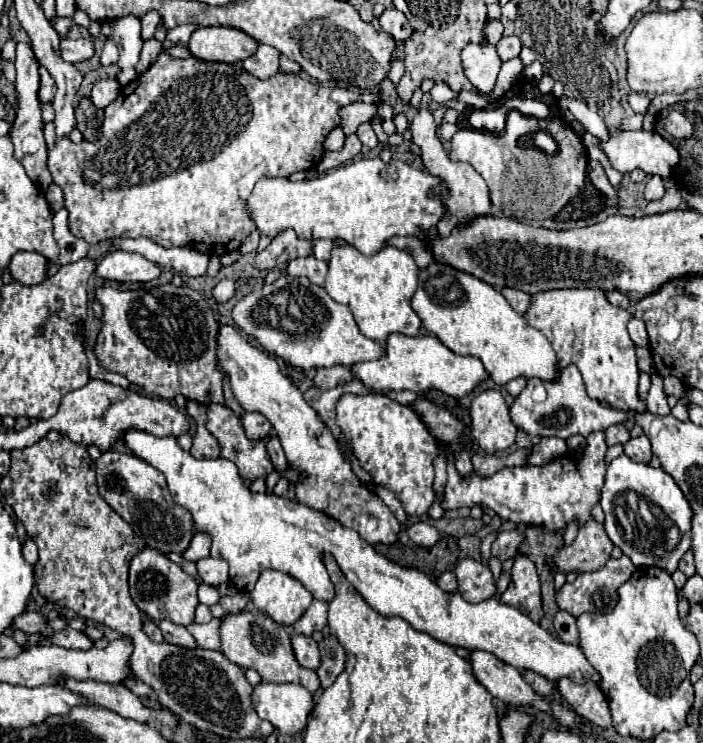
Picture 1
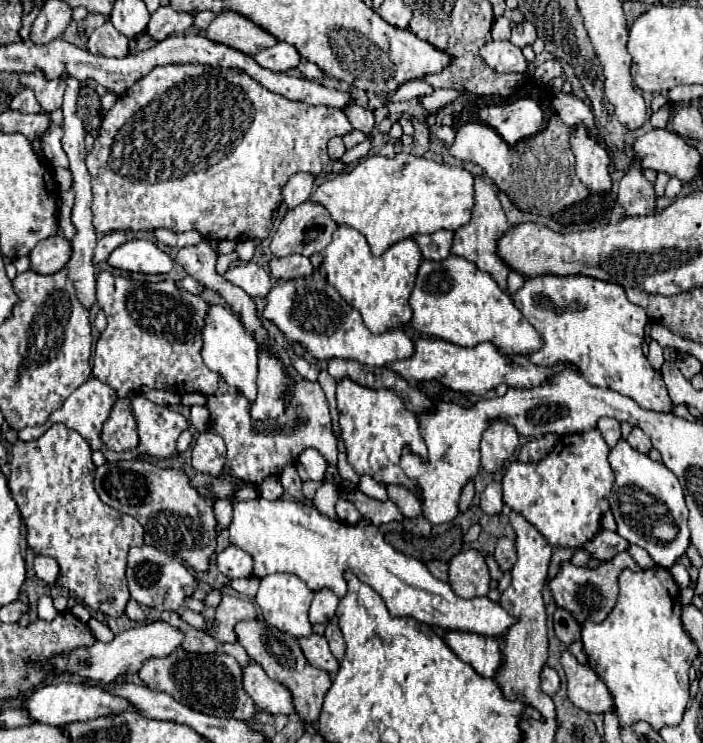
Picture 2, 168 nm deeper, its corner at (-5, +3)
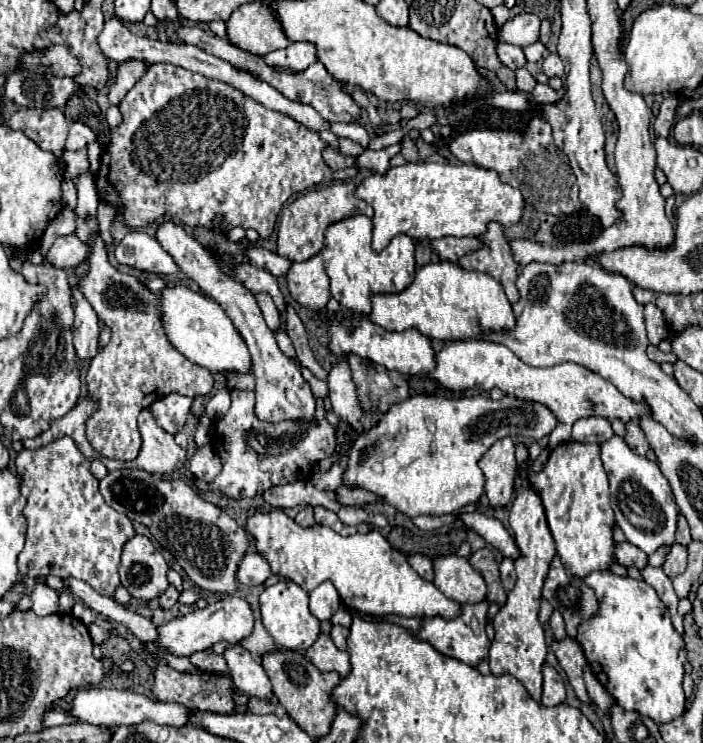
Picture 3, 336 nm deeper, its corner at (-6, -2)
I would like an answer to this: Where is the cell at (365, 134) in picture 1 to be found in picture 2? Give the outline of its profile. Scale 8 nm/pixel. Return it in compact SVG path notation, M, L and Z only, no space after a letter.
M357 103L345 105L341 111L347 115L349 123L351 123L355 129L359 129L359 131L363 131L363 133L367 133L367 135L369 135L369 133L371 133L371 129L375 127L373 113L371 113L371 111L367 111L367 109L363 109L363 107L359 107Z

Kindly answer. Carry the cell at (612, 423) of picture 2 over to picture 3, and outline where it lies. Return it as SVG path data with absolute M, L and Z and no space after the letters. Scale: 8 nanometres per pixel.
M602 416L580 418L580 420L574 422L574 428L572 428L572 440L574 442L596 442L596 444L604 444L612 436L614 436L614 432L612 432L610 420L606 420Z

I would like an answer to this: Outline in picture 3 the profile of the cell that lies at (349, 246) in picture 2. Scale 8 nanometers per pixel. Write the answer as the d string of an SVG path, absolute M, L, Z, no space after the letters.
M352 216L340 220L326 230L326 240L322 248L322 258L326 274L330 278L330 292L340 302L342 308L368 316L372 312L374 294L398 294L406 290L416 274L414 260L414 240L400 234L382 252L370 250L370 228L372 220L368 216Z

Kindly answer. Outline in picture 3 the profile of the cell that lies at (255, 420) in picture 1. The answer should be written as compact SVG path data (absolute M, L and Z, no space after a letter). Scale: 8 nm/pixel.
M172 222L162 224L156 232L156 240L174 258L174 262L180 266L180 270L188 278L192 278L206 296L210 296L214 302L218 302L224 308L228 318L234 322L234 326L246 340L250 356L252 356L252 370L256 376L256 390L254 390L256 392L256 416L266 422L300 420L300 418L314 420L316 398L314 398L314 394L310 394L310 386L302 378L300 366L292 358L282 354L282 350L278 348L272 330L266 326L266 322L262 318L262 312L256 304L254 294L248 288L244 288L240 282L236 282L234 278L224 274L220 270L218 262L214 260L214 256L200 242L196 242L192 236L188 236L182 226L172 224Z

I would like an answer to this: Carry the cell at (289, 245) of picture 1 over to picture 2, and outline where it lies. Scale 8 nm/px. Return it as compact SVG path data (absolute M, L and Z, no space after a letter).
M303 201L281 219L277 233L271 239L271 251L277 257L291 253L311 257L329 245L335 229L337 223L321 203Z

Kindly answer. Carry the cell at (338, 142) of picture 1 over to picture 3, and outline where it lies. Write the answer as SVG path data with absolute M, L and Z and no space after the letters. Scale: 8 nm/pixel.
M328 146L328 148L322 152L322 158L324 158L324 162L326 162L332 170L356 166L356 158L354 158L354 156L346 156L346 154L338 152L338 150L332 150L332 146Z

